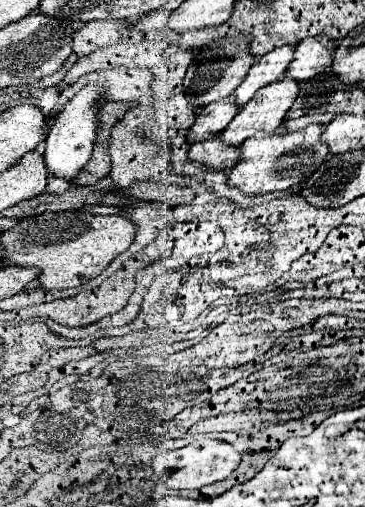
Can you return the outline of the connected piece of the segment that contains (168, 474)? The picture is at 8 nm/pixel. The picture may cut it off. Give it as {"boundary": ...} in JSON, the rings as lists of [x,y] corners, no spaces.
{"boundary":[[[201,438],[195,440],[179,450],[171,450],[165,454],[159,454],[153,460],[153,470],[155,474],[171,488],[187,488],[187,490],[199,490],[207,484],[213,484],[217,480],[227,478],[239,464],[239,452],[229,446],[227,442],[221,440],[211,440],[211,438]]]}

